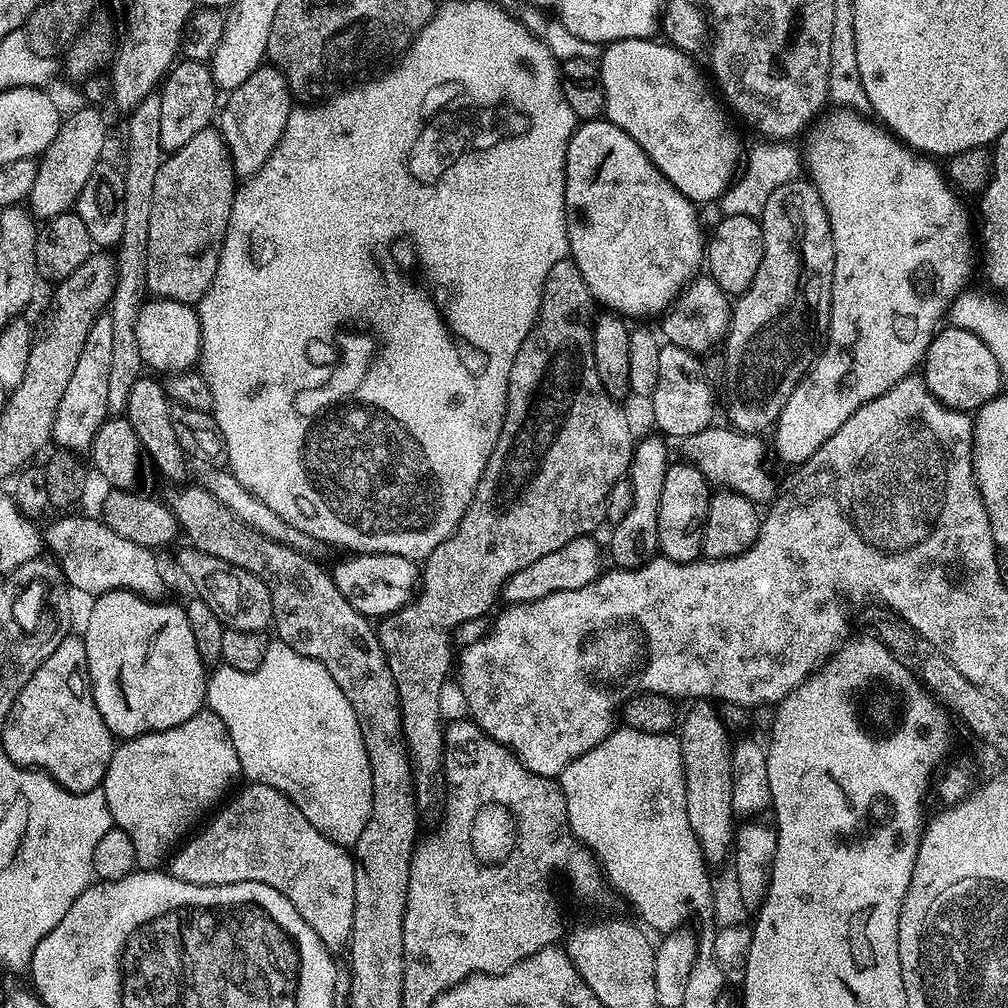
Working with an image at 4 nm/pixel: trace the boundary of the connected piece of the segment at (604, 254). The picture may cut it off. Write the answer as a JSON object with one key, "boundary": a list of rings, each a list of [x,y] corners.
{"boundary":[[[607,118],[583,121],[573,132],[564,159],[564,201],[568,213],[568,251],[570,258],[576,263],[578,270],[582,270],[582,278],[590,290],[593,301],[597,305],[605,304],[608,307],[605,309],[609,313],[621,318],[633,316],[636,322],[643,321],[640,320],[643,316],[657,315],[656,317],[659,317],[671,308],[672,301],[684,291],[686,285],[701,271],[702,265],[705,263],[706,232],[700,229],[700,226],[702,227],[702,216],[697,205],[687,200],[664,177],[662,170],[658,170],[658,166],[654,166],[654,162],[646,154],[646,150],[642,150],[642,146],[638,146],[638,142],[634,142],[634,138],[630,138],[630,134],[626,134],[626,130],[622,130]]]}

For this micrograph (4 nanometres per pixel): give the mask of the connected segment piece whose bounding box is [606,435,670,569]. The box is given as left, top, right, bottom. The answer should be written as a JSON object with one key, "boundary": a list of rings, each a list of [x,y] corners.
{"boundary":[[[659,435],[637,439],[632,449],[632,464],[628,467],[627,479],[632,481],[632,505],[621,520],[611,525],[612,537],[606,540],[606,552],[617,569],[641,568],[657,559],[658,542],[658,506],[662,506],[662,482],[666,482],[666,470],[670,463],[668,448]]]}

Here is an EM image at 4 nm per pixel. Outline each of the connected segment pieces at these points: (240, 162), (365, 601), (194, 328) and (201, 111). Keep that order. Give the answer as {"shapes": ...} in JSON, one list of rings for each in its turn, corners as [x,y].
{"shapes":[[[[262,66],[258,70],[254,70],[254,74],[250,74],[250,78],[246,78],[246,82],[242,82],[242,86],[238,86],[233,92],[227,93],[226,99],[228,101],[225,104],[223,101],[218,112],[218,127],[225,142],[228,143],[228,153],[237,177],[247,178],[263,166],[266,158],[270,158],[274,146],[278,146],[278,142],[286,130],[286,118],[290,118],[294,107],[294,97],[292,91],[288,89],[288,79],[279,68]]],[[[356,554],[351,558],[353,560],[344,560],[337,568],[331,569],[332,581],[336,583],[338,590],[342,590],[346,602],[350,602],[350,606],[354,606],[354,610],[358,610],[363,616],[391,616],[413,599],[418,588],[417,561],[408,560],[405,556],[383,554]]],[[[149,299],[140,305],[140,313],[136,318],[136,334],[138,350],[142,354],[145,365],[149,369],[153,368],[153,373],[187,372],[200,359],[200,319],[196,317],[196,308],[193,305],[183,304],[177,300]]],[[[181,59],[168,69],[167,76],[159,85],[158,91],[162,98],[162,119],[160,125],[160,145],[165,153],[177,152],[198,130],[209,127],[218,112],[218,89],[212,78],[211,67],[203,60]]]]}

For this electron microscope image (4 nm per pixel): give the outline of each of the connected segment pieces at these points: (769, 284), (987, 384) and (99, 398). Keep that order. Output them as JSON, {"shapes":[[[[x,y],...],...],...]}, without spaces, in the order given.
{"shapes":[[[[799,178],[786,182],[779,186],[778,190],[767,199],[764,213],[759,217],[764,227],[764,253],[762,254],[762,266],[758,266],[758,274],[754,274],[754,282],[732,305],[732,321],[728,327],[728,335],[722,345],[724,351],[724,364],[722,360],[722,372],[724,368],[724,388],[728,391],[728,420],[727,423],[738,432],[749,434],[764,434],[771,429],[783,410],[785,402],[796,388],[796,383],[807,372],[812,371],[812,365],[816,363],[816,357],[828,338],[830,326],[830,314],[832,313],[832,275],[834,274],[834,246],[832,245],[832,231],[826,210],[822,206],[822,198],[812,181],[807,178]]],[[[955,326],[941,327],[928,343],[922,361],[922,379],[941,404],[969,414],[1002,392],[998,362],[994,362],[994,354],[986,350],[986,342],[970,334],[970,330]]],[[[105,314],[99,316],[90,326],[90,334],[82,345],[82,355],[78,357],[78,367],[66,386],[66,394],[62,394],[62,402],[58,402],[58,410],[54,414],[52,440],[61,449],[73,454],[80,454],[91,449],[94,438],[104,421],[109,419],[108,395],[110,394],[110,361],[112,351],[112,317]]]]}

